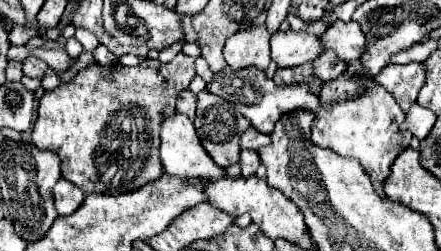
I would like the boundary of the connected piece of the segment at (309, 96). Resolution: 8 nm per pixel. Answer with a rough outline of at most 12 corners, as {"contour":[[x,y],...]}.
{"contour":[[259,68],[217,72],[207,90],[269,134],[283,114],[317,112],[307,84],[277,86]]}

